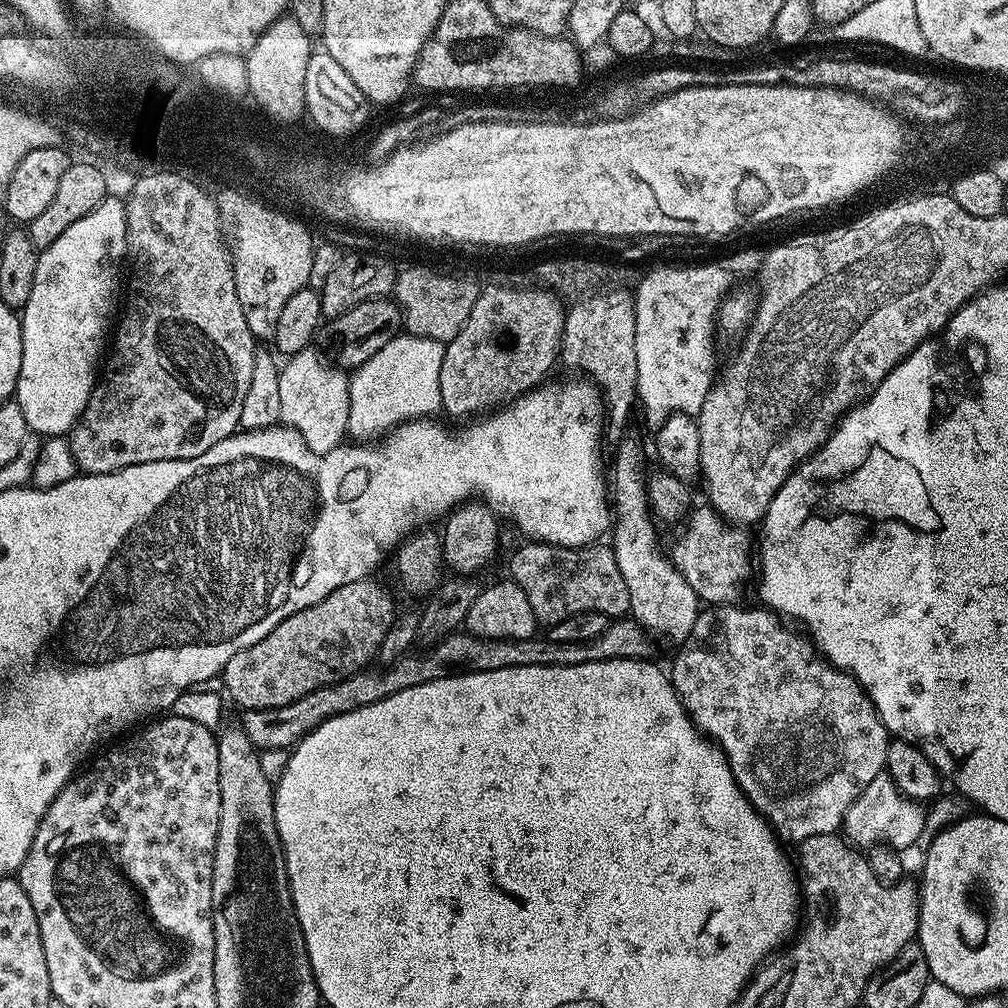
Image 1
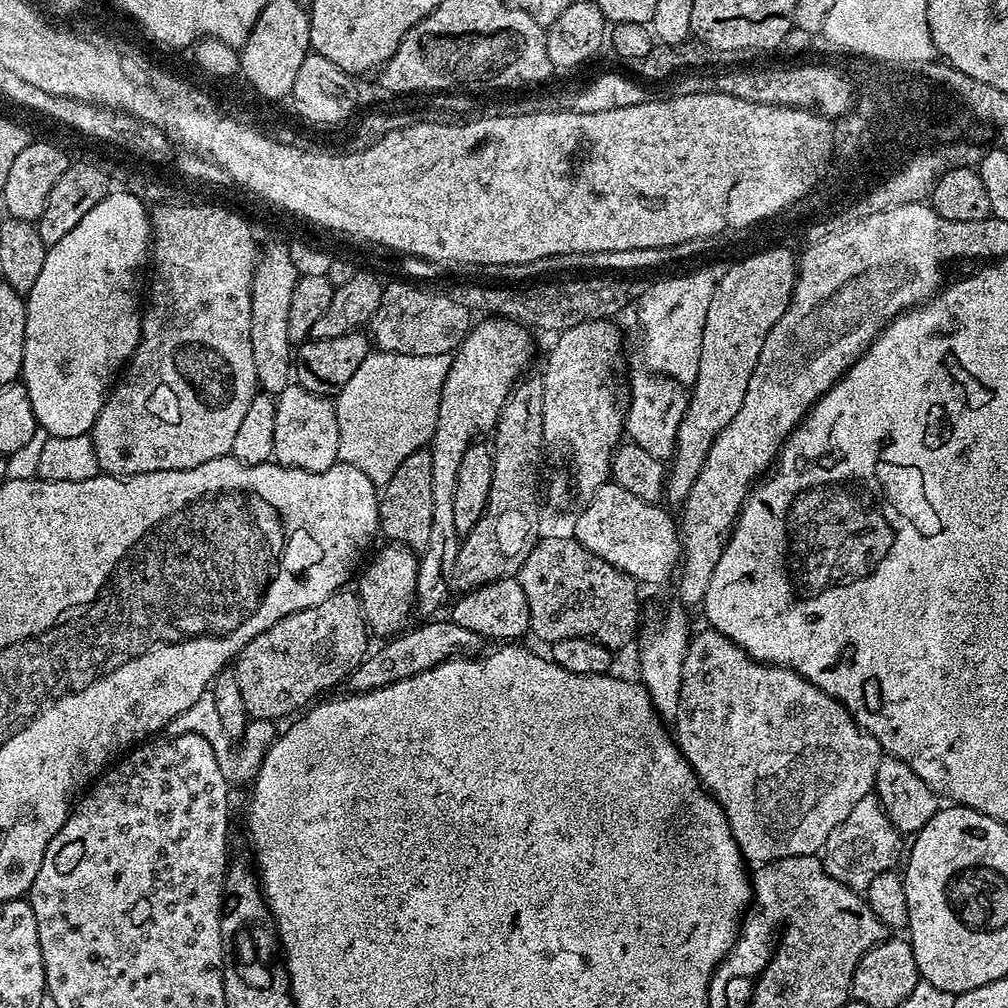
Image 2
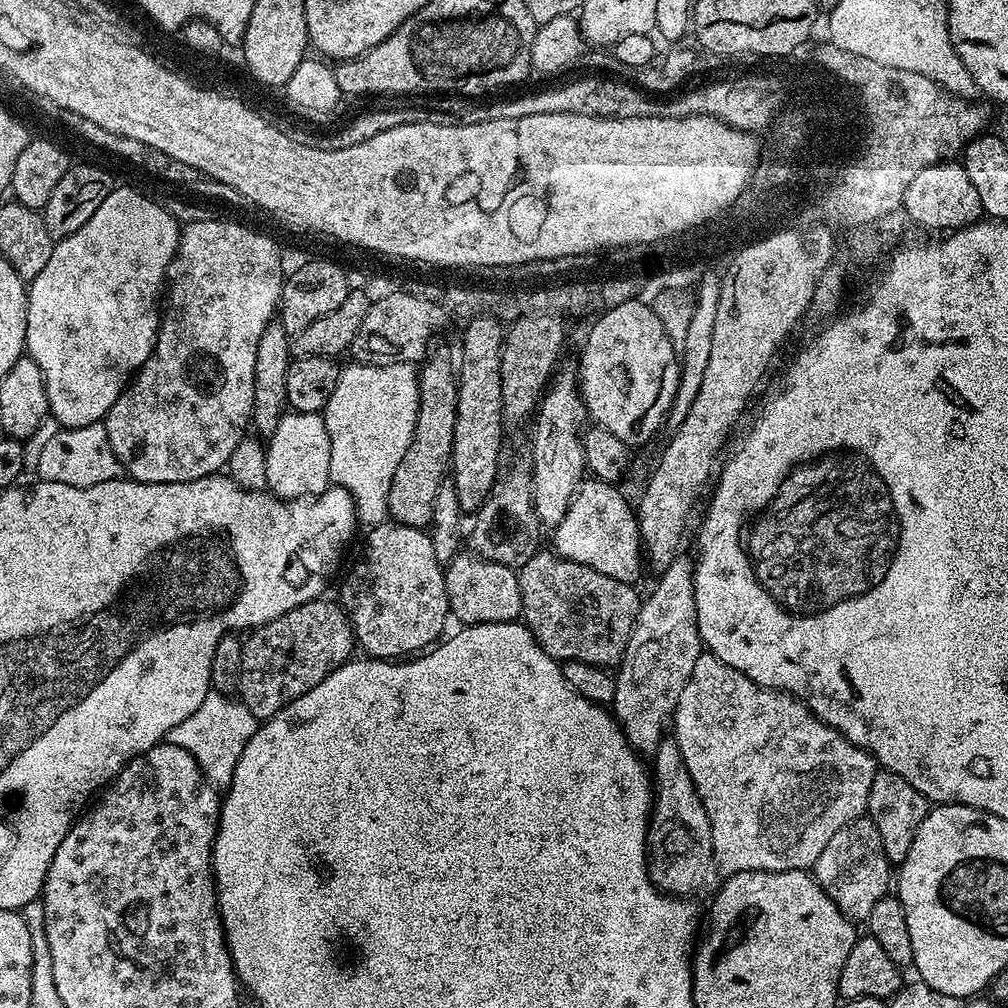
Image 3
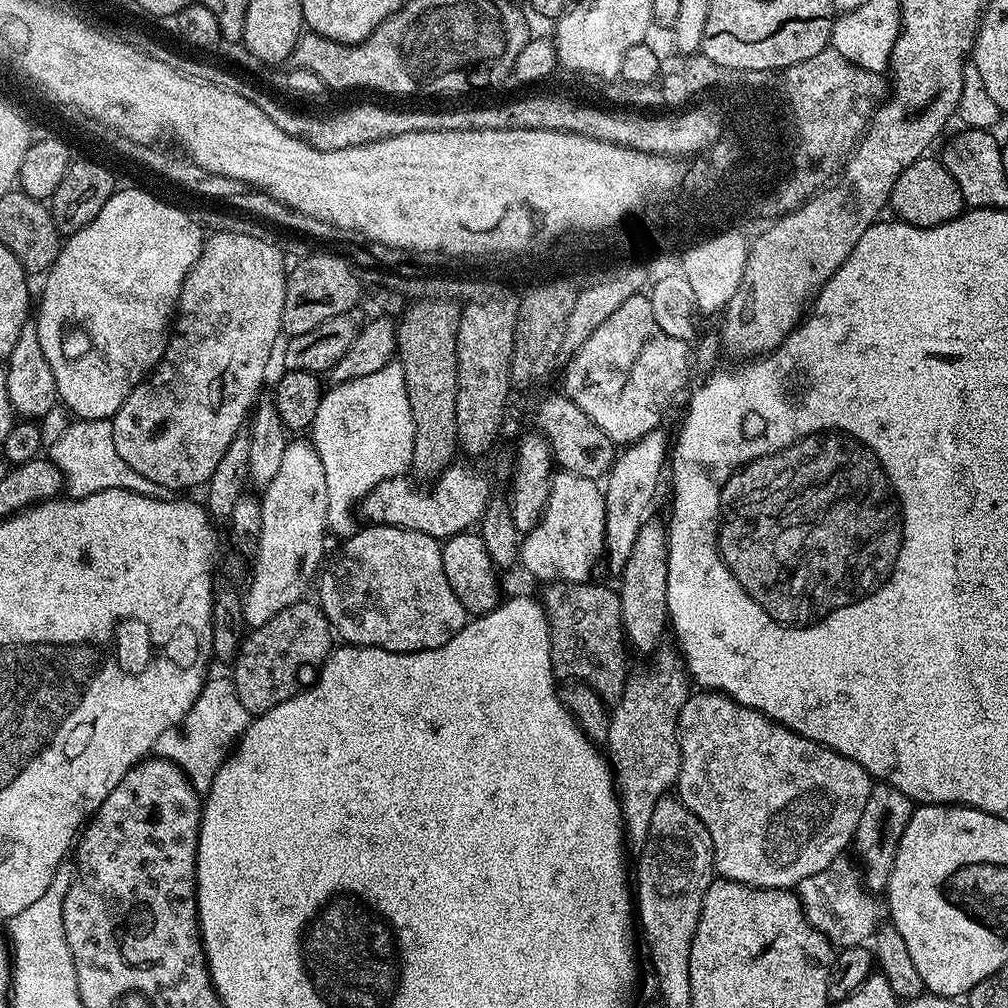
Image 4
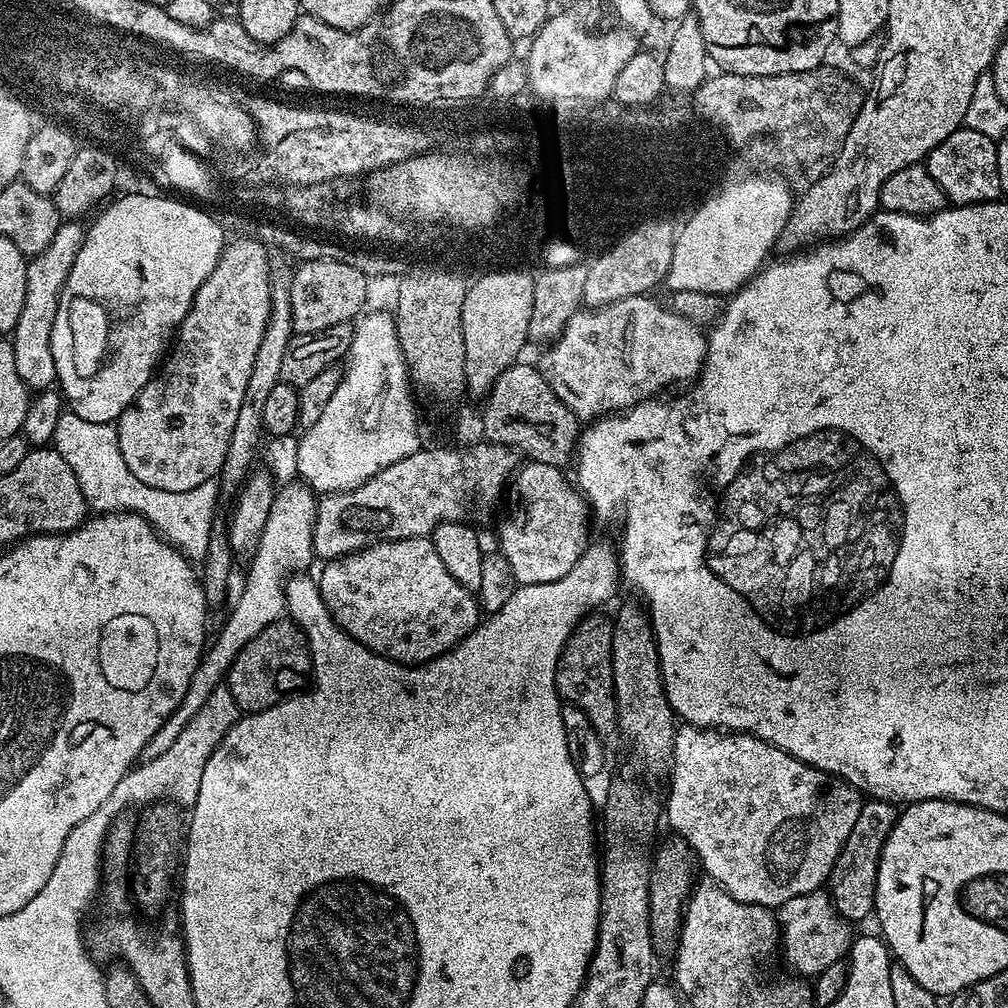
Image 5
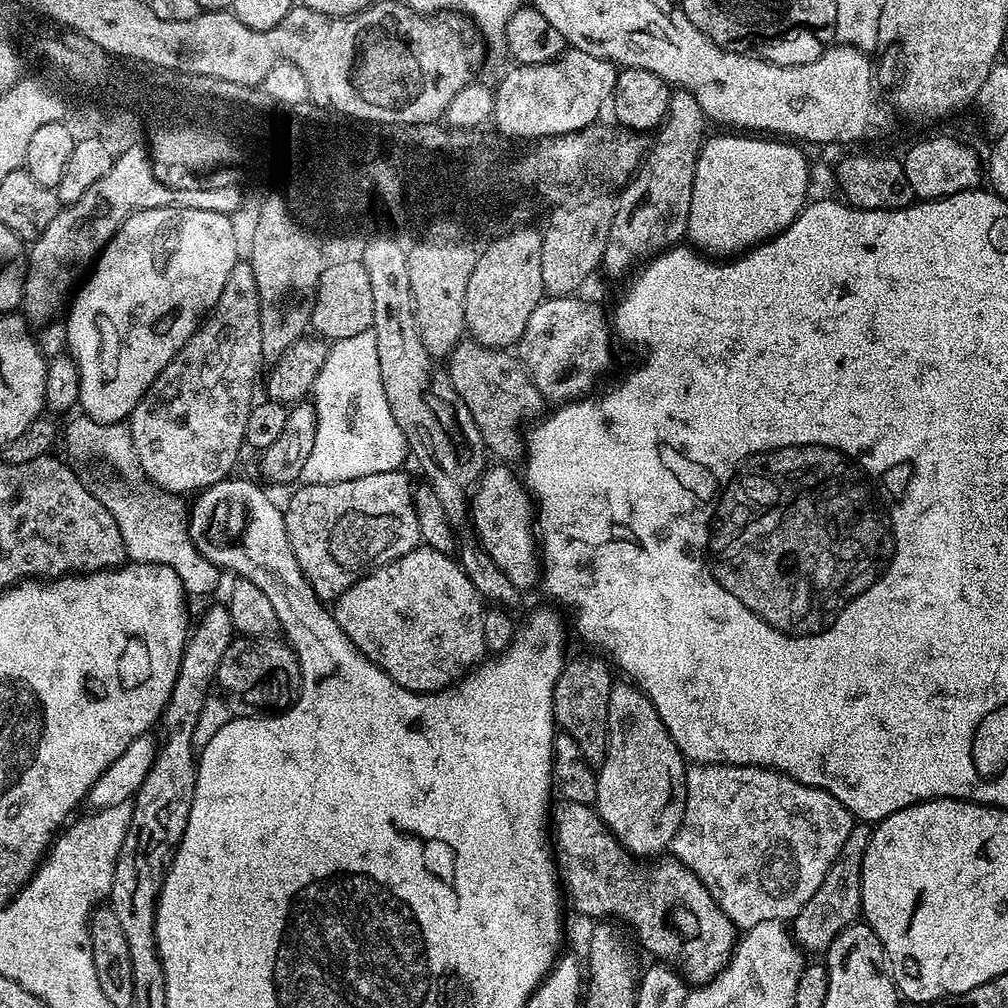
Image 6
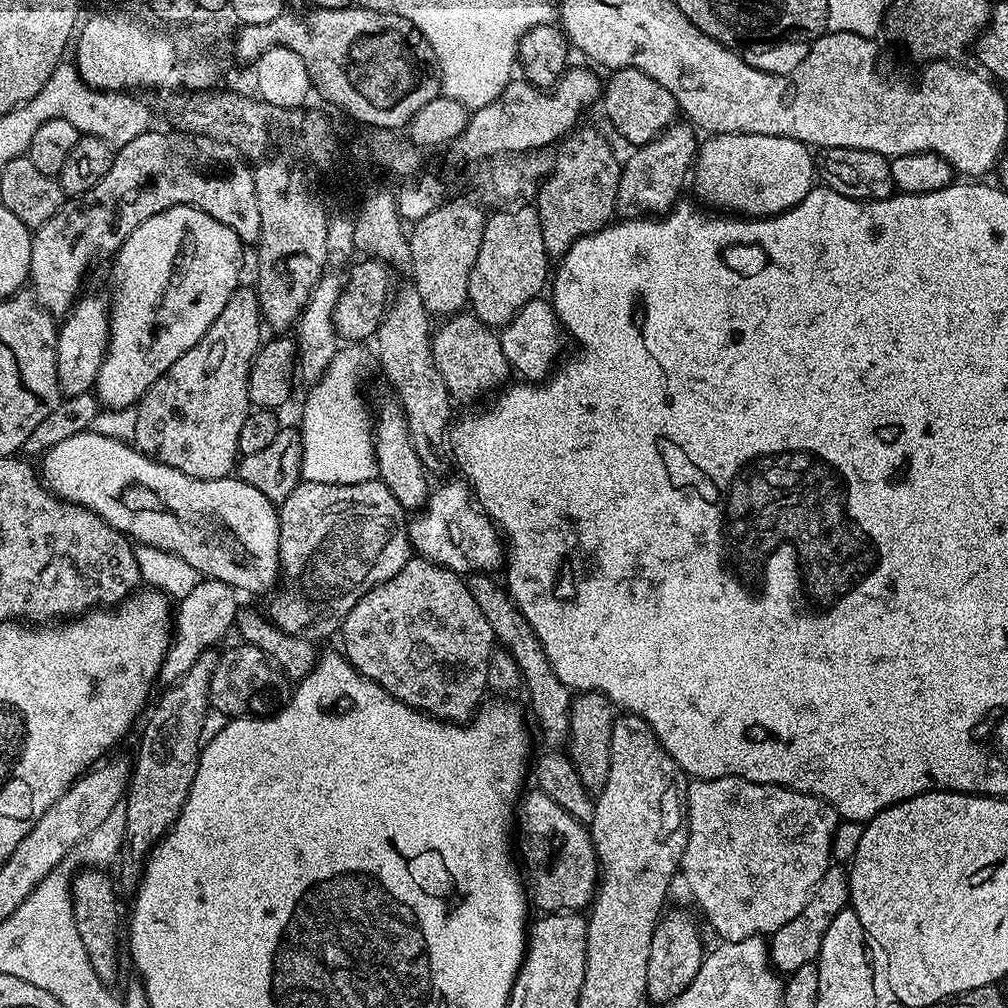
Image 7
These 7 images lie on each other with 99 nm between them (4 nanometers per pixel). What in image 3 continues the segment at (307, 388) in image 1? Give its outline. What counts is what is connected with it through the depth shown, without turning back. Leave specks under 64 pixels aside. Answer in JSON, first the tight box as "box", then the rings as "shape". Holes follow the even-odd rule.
{"box":[266,413,330,500],"shape":[[[285,413],[266,449],[266,488],[271,494],[287,500],[315,498],[330,486],[330,434],[321,413]]]}

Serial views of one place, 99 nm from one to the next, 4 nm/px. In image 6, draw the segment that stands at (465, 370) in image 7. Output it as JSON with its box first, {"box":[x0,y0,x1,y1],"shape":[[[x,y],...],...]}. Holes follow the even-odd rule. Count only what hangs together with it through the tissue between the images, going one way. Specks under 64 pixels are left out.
{"box":[446,338,546,462],"shape":[[[464,338],[456,345],[452,355],[447,357],[446,371],[458,398],[464,403],[466,410],[470,410],[470,414],[484,439],[485,449],[491,455],[493,452],[497,461],[513,462],[512,460],[516,459],[519,461],[526,452],[522,432],[520,436],[520,424],[526,423],[527,420],[532,420],[531,422],[539,421],[546,412],[546,409],[544,409],[546,401],[543,394],[534,386],[534,382],[528,376],[528,371],[519,359],[511,351],[487,348],[471,338]]]}

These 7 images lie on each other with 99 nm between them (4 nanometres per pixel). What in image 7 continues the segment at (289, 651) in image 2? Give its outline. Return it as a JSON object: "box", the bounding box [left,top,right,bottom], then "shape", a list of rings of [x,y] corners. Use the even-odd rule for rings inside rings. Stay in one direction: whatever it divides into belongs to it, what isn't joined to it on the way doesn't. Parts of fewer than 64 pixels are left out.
{"box":[210,642,290,718],"shape":[[[236,642],[233,648],[228,648],[224,653],[222,651],[219,653],[210,678],[210,704],[215,711],[221,712],[223,716],[229,718],[239,718],[241,716],[263,718],[271,716],[284,707],[289,696],[290,681],[288,677],[276,667],[273,660],[258,646]]]}

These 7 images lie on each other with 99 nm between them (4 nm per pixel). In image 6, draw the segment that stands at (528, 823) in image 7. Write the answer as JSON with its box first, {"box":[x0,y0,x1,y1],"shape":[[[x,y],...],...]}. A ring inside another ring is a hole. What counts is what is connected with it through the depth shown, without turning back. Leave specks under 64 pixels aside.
{"box":[550,800,738,986],"shape":[[[564,800],[564,801],[563,801],[563,802],[560,802],[560,805],[558,805],[558,804],[559,804],[559,803],[557,803],[557,804],[556,804],[556,805],[555,805],[555,807],[553,807],[553,808],[552,808],[552,809],[551,809],[551,812],[550,812],[550,820],[551,820],[551,823],[552,823],[552,824],[553,824],[553,825],[554,825],[554,859],[555,859],[555,861],[556,861],[556,867],[557,867],[557,869],[558,869],[558,876],[559,876],[559,879],[560,879],[560,880],[561,880],[561,881],[562,881],[562,888],[563,888],[563,891],[564,891],[564,892],[565,892],[565,893],[566,893],[566,896],[567,896],[567,899],[568,899],[568,896],[569,896],[569,898],[570,898],[570,899],[572,899],[572,908],[573,908],[573,910],[574,910],[574,911],[576,911],[576,912],[581,912],[581,914],[582,914],[582,915],[584,915],[584,916],[600,916],[600,917],[596,917],[596,918],[604,918],[604,917],[607,917],[607,916],[604,916],[604,915],[606,915],[606,914],[607,914],[607,912],[621,912],[621,914],[622,914],[622,915],[624,915],[624,916],[640,916],[640,917],[638,917],[638,918],[637,918],[637,920],[636,920],[636,928],[637,928],[637,930],[638,930],[638,931],[640,931],[640,932],[644,932],[644,944],[645,944],[645,946],[646,946],[646,947],[648,947],[648,948],[649,948],[649,950],[650,950],[650,951],[652,951],[652,952],[653,952],[653,954],[654,954],[654,955],[656,955],[656,956],[653,956],[653,957],[656,957],[656,958],[672,958],[672,957],[668,957],[668,956],[680,956],[680,964],[681,964],[681,965],[680,965],[680,964],[679,964],[679,967],[680,967],[680,968],[681,968],[681,969],[682,969],[682,975],[683,975],[683,977],[684,977],[684,979],[685,979],[685,981],[687,981],[687,983],[688,983],[688,984],[689,984],[689,985],[692,985],[692,986],[699,986],[699,985],[702,985],[702,984],[707,984],[707,983],[708,983],[708,981],[709,981],[709,980],[712,980],[712,979],[713,979],[713,978],[715,978],[715,976],[716,976],[716,975],[717,975],[717,974],[718,974],[718,973],[719,973],[719,972],[720,972],[720,971],[721,971],[721,970],[722,970],[722,969],[723,969],[723,968],[724,968],[724,967],[725,967],[725,966],[726,966],[726,965],[728,965],[728,960],[729,960],[729,958],[731,958],[731,957],[732,957],[732,953],[733,953],[733,951],[734,951],[734,949],[735,949],[735,947],[736,947],[736,945],[737,945],[737,943],[738,943],[738,929],[737,929],[737,927],[736,927],[736,925],[735,925],[735,924],[733,924],[733,922],[732,922],[732,920],[731,920],[731,919],[730,919],[730,918],[728,918],[728,917],[727,917],[727,916],[726,916],[726,914],[725,914],[725,913],[724,913],[724,912],[723,912],[723,911],[722,911],[722,909],[721,909],[721,908],[720,908],[720,907],[719,907],[719,906],[718,906],[718,902],[717,902],[717,901],[716,901],[716,899],[715,899],[715,898],[713,898],[713,897],[712,897],[712,895],[711,895],[711,894],[710,894],[710,890],[706,890],[706,886],[705,886],[705,885],[704,885],[704,884],[703,884],[703,883],[702,883],[702,881],[701,881],[701,880],[699,880],[699,879],[698,879],[698,877],[697,877],[697,876],[695,876],[695,874],[694,874],[694,873],[693,873],[693,872],[692,872],[692,871],[690,871],[690,870],[689,870],[689,869],[688,869],[688,867],[687,867],[687,866],[686,866],[686,865],[685,865],[685,864],[683,864],[683,862],[681,862],[681,860],[678,860],[678,859],[675,859],[675,858],[660,858],[660,859],[657,859],[657,860],[656,860],[656,861],[655,861],[655,862],[648,862],[648,863],[645,863],[645,864],[648,864],[648,865],[646,865],[646,866],[645,866],[645,868],[640,868],[640,864],[641,864],[641,861],[640,861],[640,860],[639,860],[639,859],[637,859],[637,857],[635,857],[635,856],[633,856],[633,855],[632,855],[632,853],[630,853],[630,852],[627,852],[627,850],[626,850],[626,849],[624,849],[624,847],[623,847],[623,846],[621,846],[621,844],[619,844],[619,843],[618,843],[618,841],[616,841],[616,837],[615,837],[615,836],[613,836],[613,835],[612,835],[612,833],[611,833],[611,832],[609,832],[609,831],[608,831],[608,829],[607,829],[607,828],[605,828],[605,827],[604,827],[604,823],[603,823],[603,822],[602,822],[602,818],[601,818],[601,817],[600,817],[600,815],[598,815],[598,813],[596,813],[596,809],[595,809],[595,807],[593,807],[593,805],[591,805],[591,804],[579,804],[579,803],[578,803],[578,802],[570,802],[570,801],[569,801],[569,800]],[[668,911],[672,911],[672,912],[677,912],[677,914],[678,914],[678,915],[680,915],[680,917],[678,917],[678,918],[677,918],[677,920],[676,920],[676,921],[674,921],[674,922],[673,922],[673,924],[668,924],[668,925],[666,925],[666,926],[665,926],[665,928],[664,928],[664,920],[663,920],[663,918],[662,918],[662,917],[660,917],[660,916],[659,916],[659,912],[668,912]]]}

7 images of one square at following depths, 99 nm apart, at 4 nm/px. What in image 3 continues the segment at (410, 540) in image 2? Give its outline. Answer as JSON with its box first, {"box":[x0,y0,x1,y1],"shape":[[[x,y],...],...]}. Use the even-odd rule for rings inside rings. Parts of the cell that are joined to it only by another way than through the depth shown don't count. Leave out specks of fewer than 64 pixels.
{"box":[388,355,458,529],"shape":[[[433,355],[423,361],[419,369],[420,405],[414,434],[398,470],[394,470],[394,482],[390,482],[388,514],[395,523],[411,528],[427,529],[432,523],[434,498],[438,498],[440,484],[449,475],[454,446],[454,422],[456,421],[456,386],[458,372],[448,360]]]}

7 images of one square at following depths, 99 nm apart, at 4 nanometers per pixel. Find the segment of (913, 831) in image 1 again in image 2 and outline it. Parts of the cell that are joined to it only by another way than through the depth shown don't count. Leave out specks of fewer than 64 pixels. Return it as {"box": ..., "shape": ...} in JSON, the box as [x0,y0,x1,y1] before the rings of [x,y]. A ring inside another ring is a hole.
{"box":[822,794,902,890],"shape":[[[869,794],[854,806],[854,810],[850,810],[850,814],[846,814],[846,822],[837,826],[824,844],[822,859],[825,871],[847,888],[867,890],[878,874],[891,872],[901,863],[900,840],[902,834],[892,825],[883,805],[875,795]]]}

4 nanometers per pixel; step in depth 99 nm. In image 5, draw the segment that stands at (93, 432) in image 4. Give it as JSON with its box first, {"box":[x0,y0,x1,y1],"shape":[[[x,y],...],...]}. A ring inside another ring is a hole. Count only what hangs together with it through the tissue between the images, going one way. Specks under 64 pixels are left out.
{"box":[51,410,222,561],"shape":[[[65,410],[58,418],[51,447],[62,454],[70,470],[74,470],[78,486],[82,486],[84,501],[93,513],[136,512],[139,516],[145,516],[149,524],[189,561],[203,561],[216,518],[216,499],[222,496],[222,489],[215,479],[202,482],[202,486],[194,486],[194,490],[181,492],[146,486],[146,482],[130,474],[130,466],[126,466],[122,458],[115,423],[86,422],[86,418],[78,418],[78,414],[70,410]]]}

